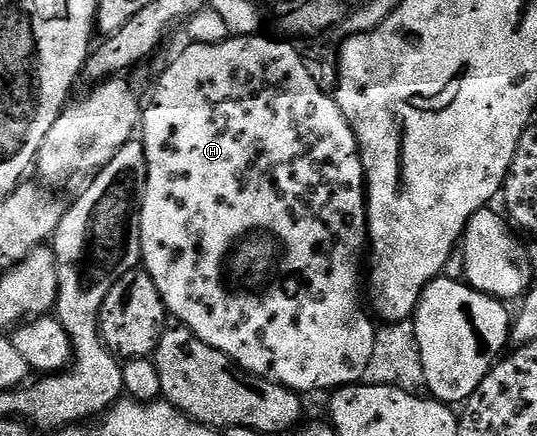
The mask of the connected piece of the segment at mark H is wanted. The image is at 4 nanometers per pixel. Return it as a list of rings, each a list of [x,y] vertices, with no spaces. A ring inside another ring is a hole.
[[[259,33],[239,38],[228,37],[224,43],[214,43],[213,45],[188,42],[187,48],[160,73],[159,80],[156,81],[155,88],[151,91],[151,100],[148,103],[146,100],[141,111],[141,142],[147,158],[147,182],[143,185],[143,201],[139,209],[139,232],[141,233],[141,253],[143,254],[141,263],[149,273],[149,277],[153,277],[153,285],[157,285],[157,291],[161,293],[163,304],[166,305],[168,312],[174,318],[176,315],[179,318],[176,320],[182,326],[190,329],[201,341],[205,341],[205,345],[225,353],[238,367],[243,367],[249,373],[260,375],[274,383],[280,383],[281,386],[288,387],[290,391],[300,393],[324,391],[327,393],[336,387],[350,387],[351,384],[360,382],[374,349],[377,327],[371,324],[372,316],[370,314],[367,316],[359,308],[359,266],[362,263],[364,266],[365,252],[369,247],[367,238],[367,178],[363,175],[363,162],[359,156],[357,137],[353,133],[349,121],[345,121],[345,113],[341,113],[334,98],[323,93],[317,87],[316,82],[309,77],[309,72],[305,69],[304,56],[299,55],[298,49],[290,47],[287,43],[278,43],[275,39],[262,39],[262,37],[263,35]]]

